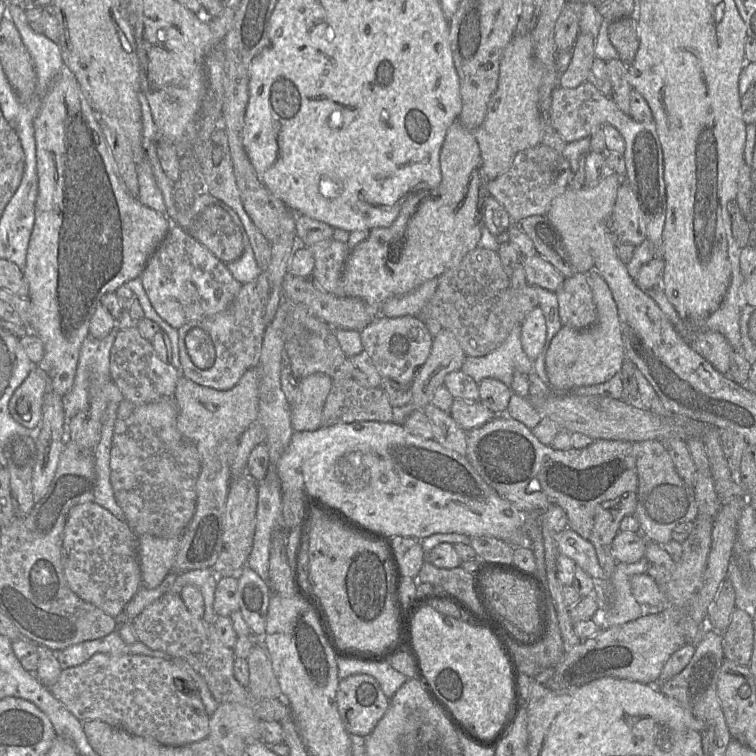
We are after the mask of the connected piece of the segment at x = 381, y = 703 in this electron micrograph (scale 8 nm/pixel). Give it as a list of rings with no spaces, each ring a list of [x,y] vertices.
[[[367,674],[340,680],[337,707],[349,734],[367,737],[385,715],[389,699],[378,681]]]

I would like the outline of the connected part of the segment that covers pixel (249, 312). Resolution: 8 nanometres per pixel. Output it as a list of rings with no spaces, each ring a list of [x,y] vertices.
[[[256,282],[242,284],[224,312],[191,321],[177,330],[182,376],[217,390],[233,388],[247,370],[259,365],[262,352],[266,323]]]

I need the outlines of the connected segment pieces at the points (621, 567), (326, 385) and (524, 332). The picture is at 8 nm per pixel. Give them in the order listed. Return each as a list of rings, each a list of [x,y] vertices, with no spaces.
[[[645,557],[631,564],[617,562],[611,577],[614,604],[605,610],[600,598],[600,609],[593,618],[600,621],[602,626],[616,626],[643,616],[643,608],[632,594],[630,581],[634,575],[646,573],[646,571],[647,560]]]
[[[324,373],[311,374],[300,380],[291,414],[294,431],[315,431],[321,427],[322,413],[332,382],[332,378]]]
[[[535,307],[524,317],[521,324],[521,343],[524,352],[535,361],[541,353],[546,340],[547,327],[543,311]]]

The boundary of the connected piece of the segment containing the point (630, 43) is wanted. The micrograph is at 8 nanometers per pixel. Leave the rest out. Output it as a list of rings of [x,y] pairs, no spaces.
[[[636,16],[617,19],[609,24],[608,36],[619,54],[619,60],[629,66],[639,48],[639,29]]]

